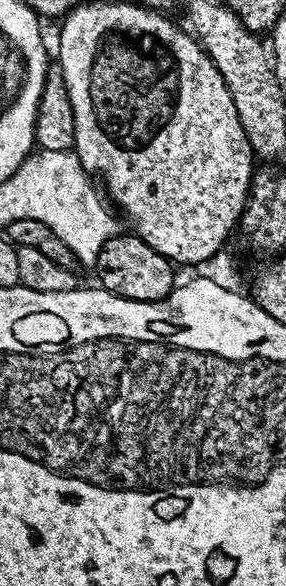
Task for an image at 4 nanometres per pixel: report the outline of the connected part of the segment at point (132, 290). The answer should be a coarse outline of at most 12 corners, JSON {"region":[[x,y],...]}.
{"region":[[134,232],[105,240],[98,285],[136,304],[177,286],[171,259]]}

